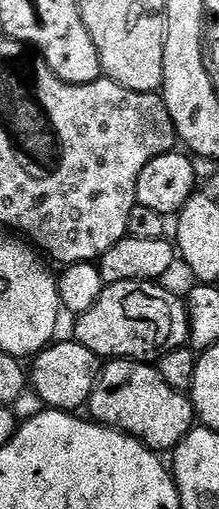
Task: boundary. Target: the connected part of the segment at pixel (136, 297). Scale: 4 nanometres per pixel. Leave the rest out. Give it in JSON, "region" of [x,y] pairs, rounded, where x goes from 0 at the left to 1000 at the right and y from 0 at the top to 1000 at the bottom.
{"region":[[[712,552],[694,554],[502,554],[479,570],[397,605],[397,613],[347,619],[329,662],[379,684],[416,684],[447,705],[603,703],[616,711],[680,711],[795,680],[849,678],[863,662],[863,613],[840,591],[772,587],[763,572]]]}

